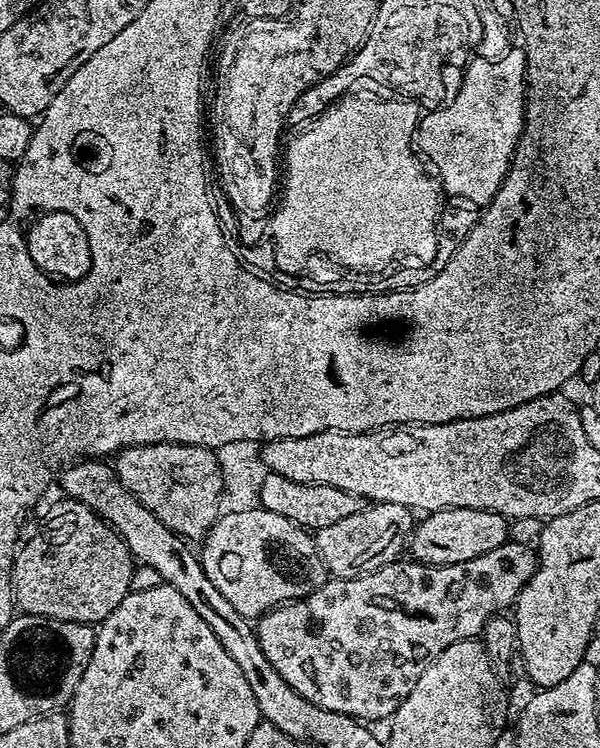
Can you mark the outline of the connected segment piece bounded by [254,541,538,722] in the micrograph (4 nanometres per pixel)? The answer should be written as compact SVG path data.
M508 541L508 543L498 546L498 550L490 550L490 554L470 558L470 562L461 564L418 564L411 558L398 558L393 564L382 566L377 572L368 572L365 576L355 576L349 580L328 578L325 579L322 587L311 592L310 595L302 597L301 600L293 600L291 604L280 604L259 617L254 624L258 646L262 646L262 654L266 654L266 658L270 658L270 666L274 666L274 670L278 670L278 674L282 674L284 681L297 694L314 702L314 706L322 706L331 712L354 716L361 722L387 721L398 710L400 701L407 698L410 690L414 690L414 682L418 682L418 678L422 678L426 666L430 666L430 662L434 662L434 658L438 658L438 654L442 654L442 650L454 646L454 642L479 637L489 617L503 613L515 605L516 595L524 589L526 582L532 577L537 559L537 553L529 545Z

